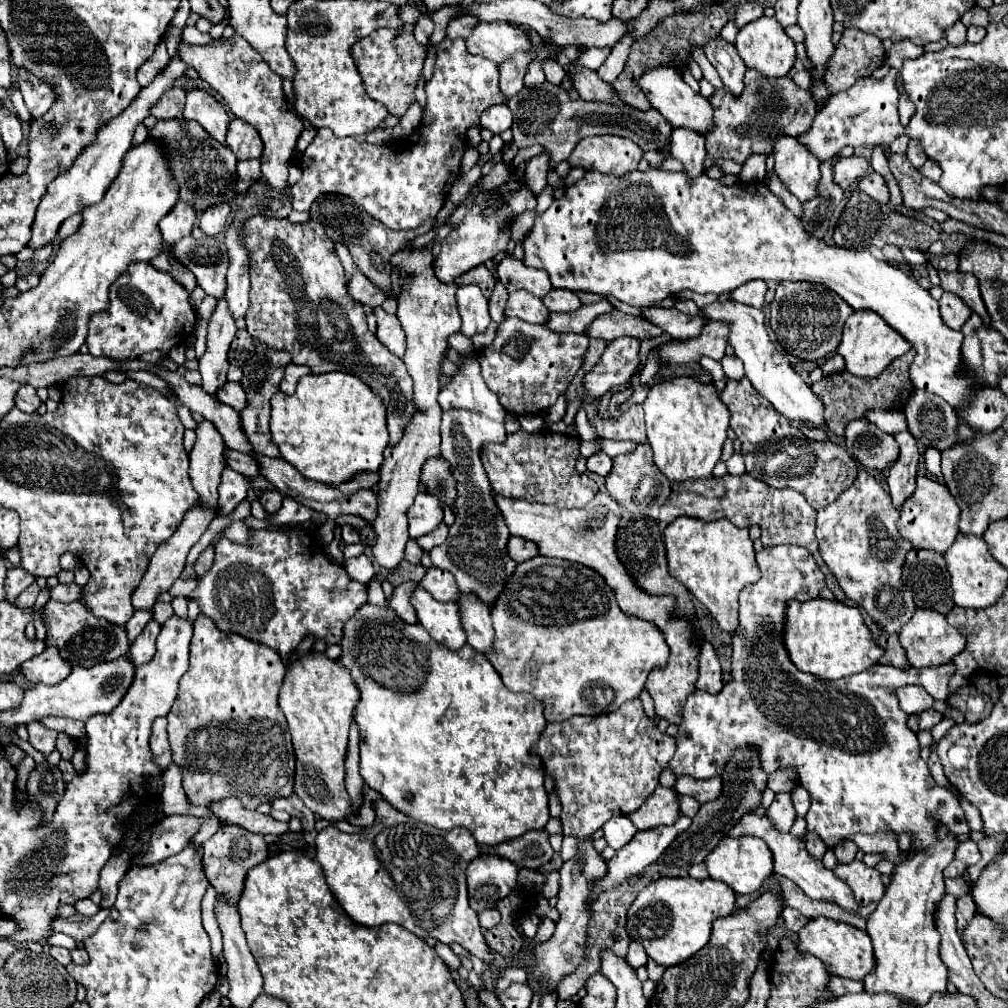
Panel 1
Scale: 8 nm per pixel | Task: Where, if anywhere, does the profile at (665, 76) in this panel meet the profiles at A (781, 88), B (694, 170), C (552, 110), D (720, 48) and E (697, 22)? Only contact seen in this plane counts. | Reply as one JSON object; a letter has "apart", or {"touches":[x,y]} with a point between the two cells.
{"A":{"touches":[711,117]},"B":{"touches":[690,128]},"C":{"touches":[664,116]},"D":"apart","E":{"touches":[647,69]}}

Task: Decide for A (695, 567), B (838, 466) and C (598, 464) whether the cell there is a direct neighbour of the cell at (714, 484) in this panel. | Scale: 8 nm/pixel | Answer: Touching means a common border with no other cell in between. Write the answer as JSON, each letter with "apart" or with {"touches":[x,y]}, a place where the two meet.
{"A":{"touches":[707,521]},"B":{"touches":[783,488]},"C":{"touches":[611,467]}}

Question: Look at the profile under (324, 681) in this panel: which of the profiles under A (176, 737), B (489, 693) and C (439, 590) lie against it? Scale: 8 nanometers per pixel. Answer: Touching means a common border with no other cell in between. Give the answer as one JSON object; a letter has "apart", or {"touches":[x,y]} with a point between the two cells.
{"A":{"touches":[288,729]},"B":{"touches":[355,684]},"C":"apart"}

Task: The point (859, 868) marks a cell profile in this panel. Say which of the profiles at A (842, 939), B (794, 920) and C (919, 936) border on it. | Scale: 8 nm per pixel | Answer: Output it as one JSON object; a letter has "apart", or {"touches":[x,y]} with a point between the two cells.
{"A":"apart","B":"apart","C":{"touches":[883,894]}}

